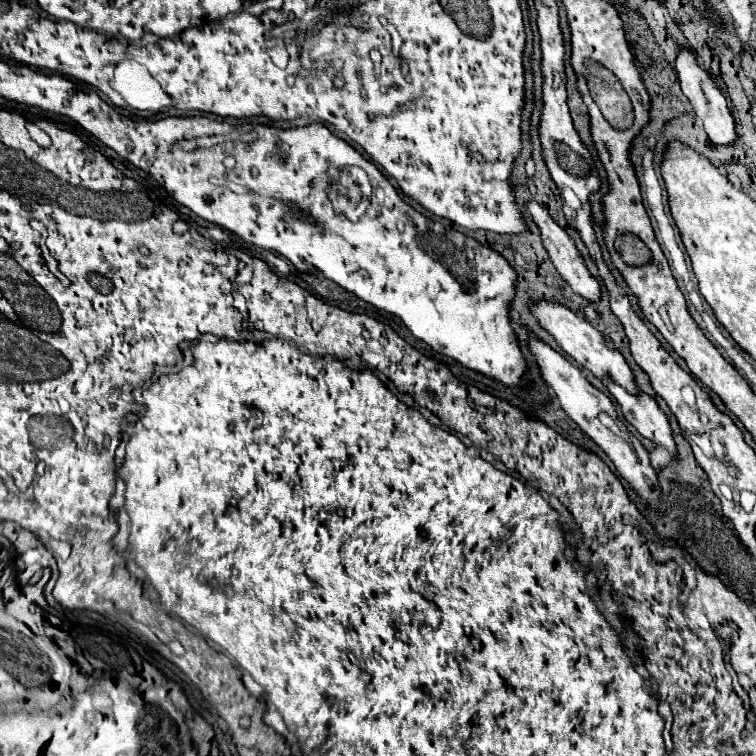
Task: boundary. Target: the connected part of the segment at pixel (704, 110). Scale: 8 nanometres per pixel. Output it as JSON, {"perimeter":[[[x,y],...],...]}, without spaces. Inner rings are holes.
{"perimeter":[[[680,46],[678,50],[678,56],[676,56],[676,74],[678,74],[678,80],[682,84],[682,92],[686,94],[686,98],[690,100],[698,120],[702,122],[708,138],[714,142],[714,144],[732,144],[734,138],[736,138],[736,132],[734,132],[734,118],[726,106],[726,100],[720,92],[720,88],[714,84],[714,76],[702,68],[698,64],[698,54],[696,50],[688,48],[688,46]]]}

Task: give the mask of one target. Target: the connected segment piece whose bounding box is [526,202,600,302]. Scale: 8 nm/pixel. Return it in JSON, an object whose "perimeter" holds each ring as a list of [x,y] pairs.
{"perimeter":[[[528,202],[526,210],[532,216],[532,222],[540,228],[542,234],[542,246],[546,248],[548,256],[552,258],[558,274],[570,284],[570,288],[584,296],[590,302],[600,300],[600,286],[598,282],[590,276],[578,248],[570,240],[570,236],[550,218],[550,214],[538,204],[538,202]]]}

